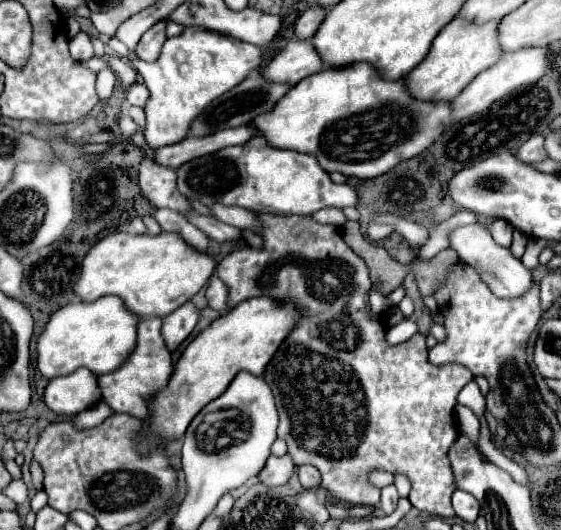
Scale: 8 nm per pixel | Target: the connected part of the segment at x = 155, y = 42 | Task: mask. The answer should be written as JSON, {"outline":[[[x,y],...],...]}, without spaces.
{"outline":[[[166,19],[154,23],[144,35],[142,39],[138,41],[136,45],[136,55],[144,61],[156,61],[158,55],[160,55],[160,47],[164,45],[166,41]]]}

